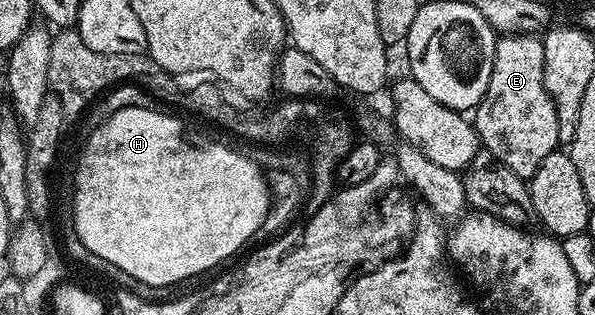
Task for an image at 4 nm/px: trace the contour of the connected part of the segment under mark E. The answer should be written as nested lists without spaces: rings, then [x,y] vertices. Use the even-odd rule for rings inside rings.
[[[507,34],[497,39],[497,47],[495,48],[495,56],[493,57],[493,67],[491,68],[491,80],[487,84],[487,92],[483,96],[483,100],[475,108],[475,125],[477,128],[477,137],[480,145],[486,151],[492,154],[498,163],[504,169],[510,170],[515,176],[528,180],[535,176],[536,169],[539,164],[543,164],[543,160],[547,160],[547,156],[551,156],[551,152],[558,149],[559,146],[559,116],[555,116],[555,104],[551,100],[551,96],[547,92],[547,88],[543,84],[543,41],[536,34]]]

